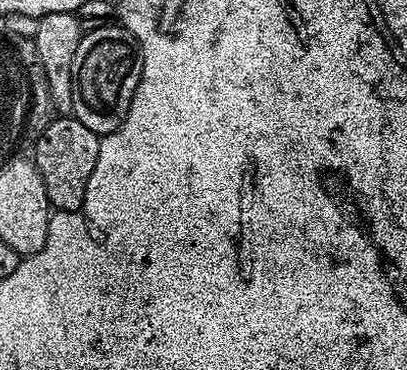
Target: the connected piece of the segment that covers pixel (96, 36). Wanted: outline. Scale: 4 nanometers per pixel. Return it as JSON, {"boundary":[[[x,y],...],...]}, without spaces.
{"boundary":[[[122,25],[86,32],[81,45],[77,45],[77,57],[73,61],[74,118],[100,137],[116,131],[129,113],[142,68],[143,56],[137,41]]]}

